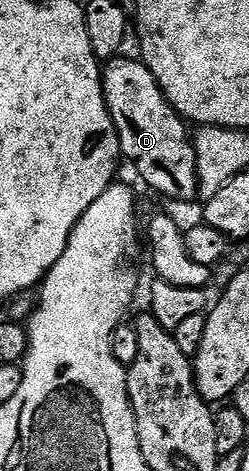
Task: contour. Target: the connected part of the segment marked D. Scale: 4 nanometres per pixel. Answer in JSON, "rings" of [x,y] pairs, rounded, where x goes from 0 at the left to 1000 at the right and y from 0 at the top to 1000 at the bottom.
{"rings":[[[478,121],[438,127],[410,142],[410,195],[418,197],[418,236],[450,248],[466,265],[466,282],[490,310],[486,335],[510,338],[554,361],[554,372],[635,414],[667,423],[703,423],[715,431],[783,429],[795,416],[795,380],[787,325],[771,301],[767,280],[727,244],[699,238],[699,227],[659,206],[627,163],[570,132],[566,123],[506,125]]]}

